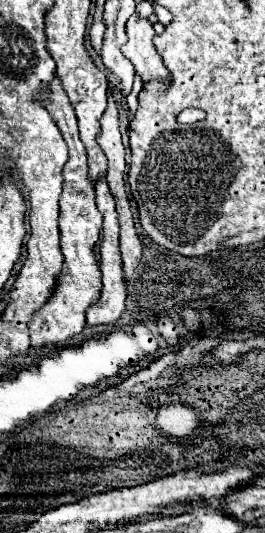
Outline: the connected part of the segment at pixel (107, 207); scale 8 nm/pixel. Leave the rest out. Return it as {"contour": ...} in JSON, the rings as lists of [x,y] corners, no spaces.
{"contour":[[[100,176],[96,182],[96,204],[98,210],[104,214],[102,224],[102,242],[100,242],[100,272],[102,272],[102,290],[96,304],[92,304],[86,312],[88,326],[98,324],[110,324],[116,322],[124,312],[124,298],[126,298],[126,282],[124,282],[124,270],[122,270],[122,258],[120,258],[120,242],[118,242],[118,218],[114,210],[114,200],[110,194],[110,188],[106,184],[106,176]]]}

